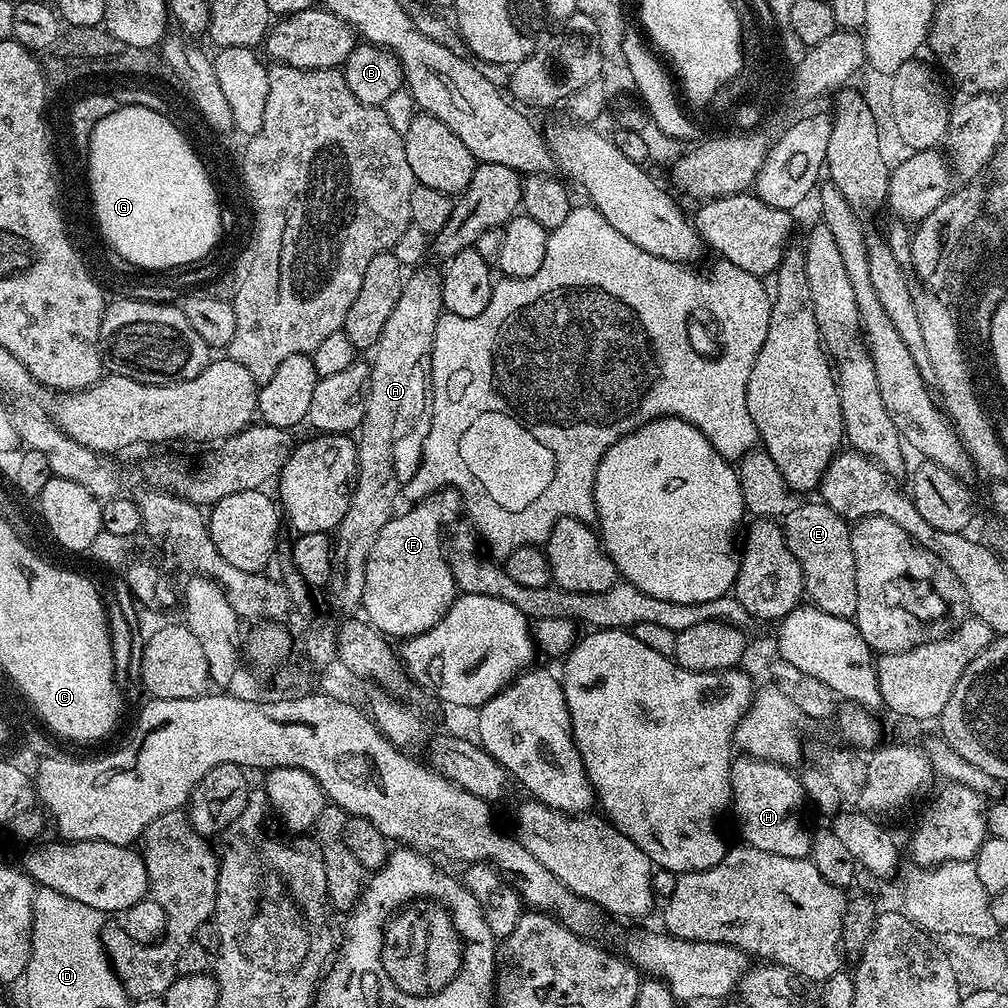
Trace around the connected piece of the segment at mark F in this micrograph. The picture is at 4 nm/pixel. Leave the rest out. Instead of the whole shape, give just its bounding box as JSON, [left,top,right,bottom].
[362,488,462,638]

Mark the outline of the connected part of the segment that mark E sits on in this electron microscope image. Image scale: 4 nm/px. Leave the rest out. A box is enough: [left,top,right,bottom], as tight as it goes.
[782,502,858,618]

